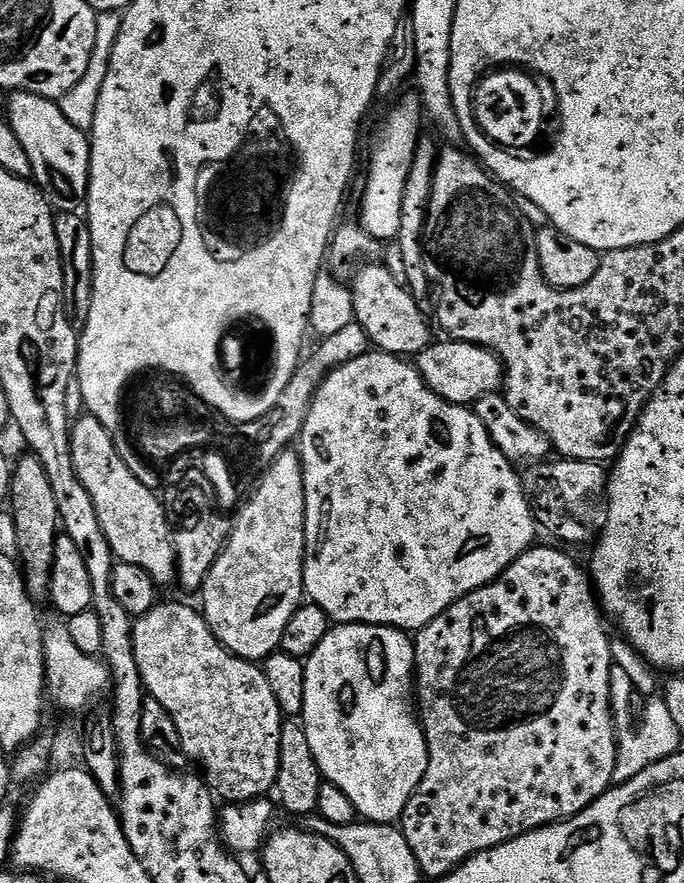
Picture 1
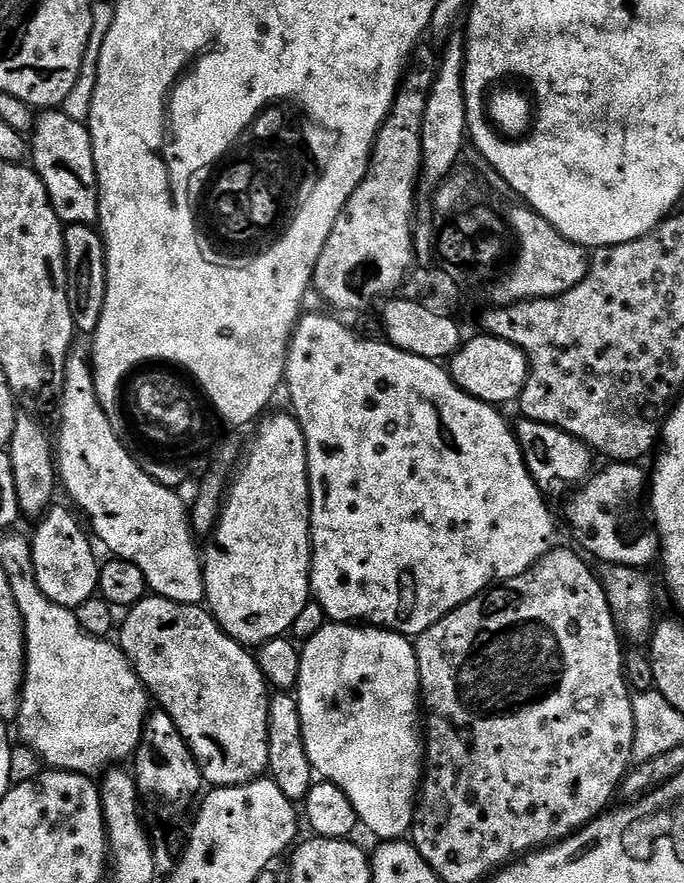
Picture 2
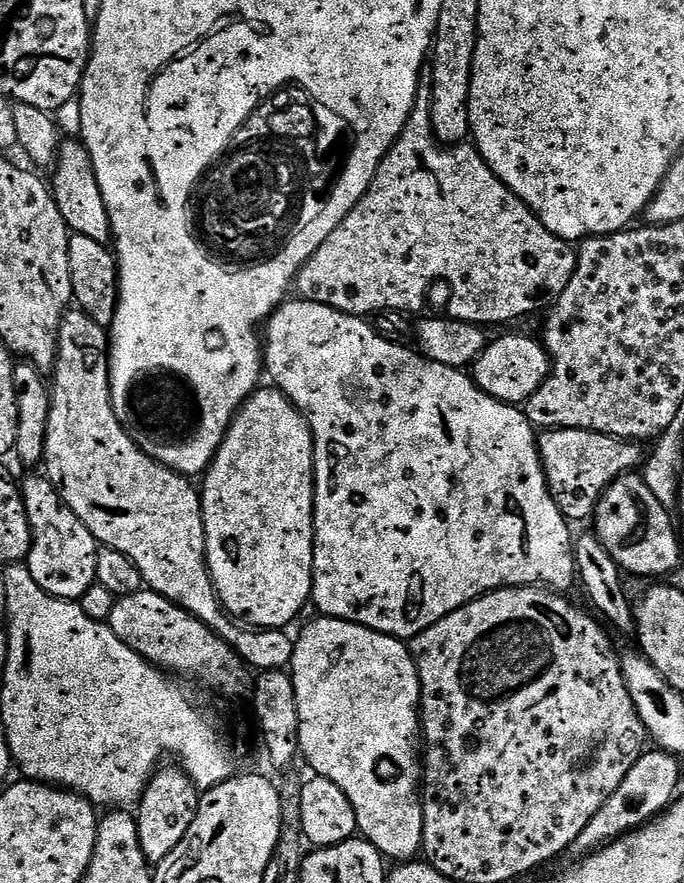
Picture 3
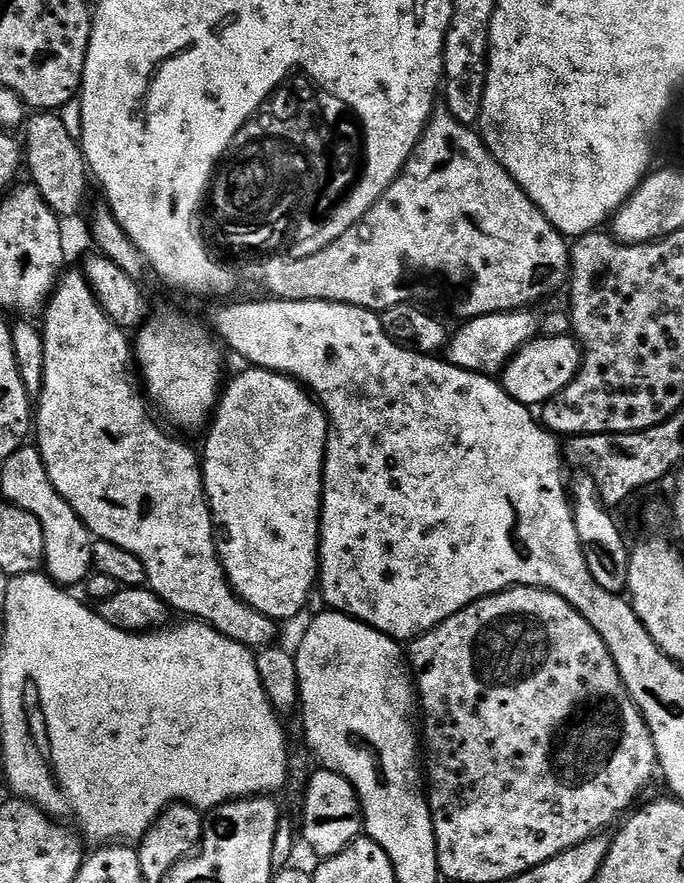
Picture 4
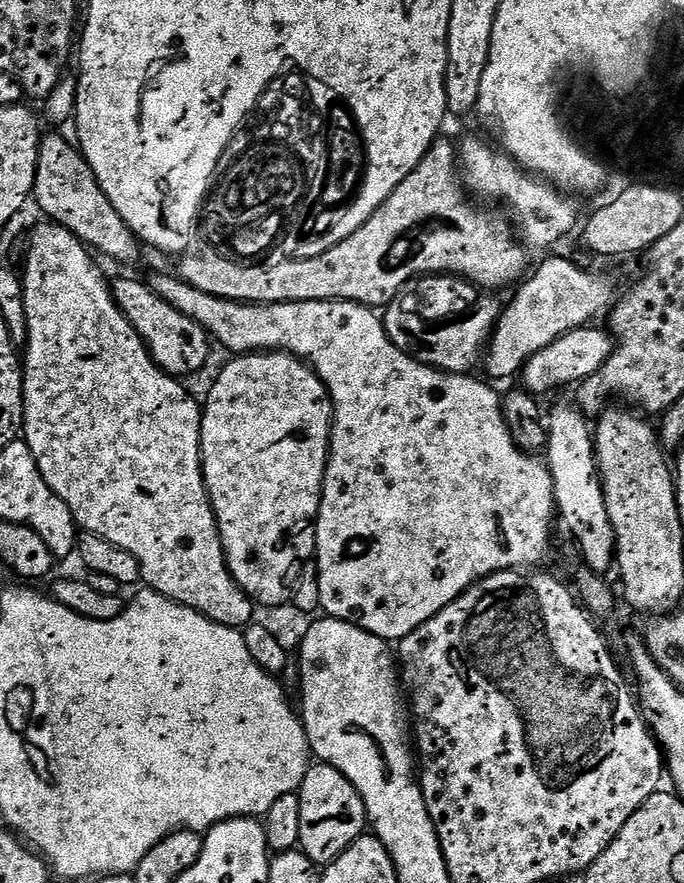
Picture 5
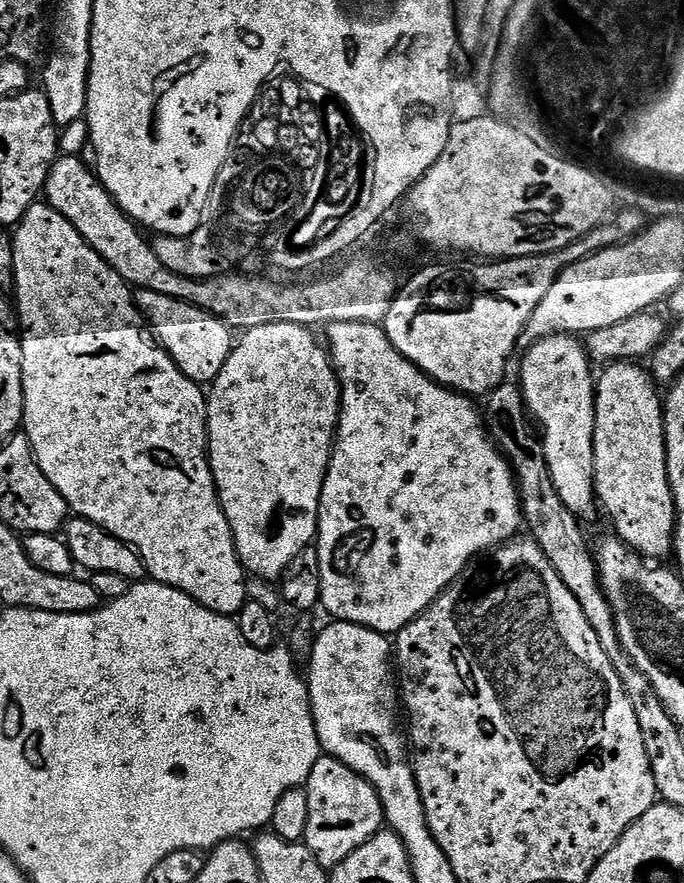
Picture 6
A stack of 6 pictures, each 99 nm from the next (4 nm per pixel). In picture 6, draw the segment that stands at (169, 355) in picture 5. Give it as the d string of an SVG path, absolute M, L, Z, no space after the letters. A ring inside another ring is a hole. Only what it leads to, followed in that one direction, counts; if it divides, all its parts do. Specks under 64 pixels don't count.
M139 289L134 299L145 321L150 325L154 339L163 346L175 362L176 368L186 378L201 386L211 385L218 378L226 358L230 358L234 347L234 332L217 316L211 316L206 310L178 302L178 298L166 298L154 290Z

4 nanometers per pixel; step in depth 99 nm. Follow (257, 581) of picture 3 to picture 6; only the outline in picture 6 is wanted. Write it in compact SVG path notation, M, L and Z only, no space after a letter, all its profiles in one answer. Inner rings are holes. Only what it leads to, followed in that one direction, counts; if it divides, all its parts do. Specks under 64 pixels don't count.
M278 322L270 326L254 326L247 329L243 333L244 336L235 341L230 358L226 358L226 366L222 366L222 370L218 374L218 378L213 380L210 385L210 391L207 393L206 399L208 401L208 464L212 468L212 477L216 483L216 493L220 499L222 510L226 514L226 518L230 522L230 530L234 534L234 542L236 543L236 553L240 559L240 565L244 567L245 573L251 574L253 577L269 582L276 582L284 576L291 564L299 558L299 556L310 548L310 545L316 538L316 527L320 521L320 495L322 494L322 486L324 479L328 473L328 464L332 461L332 450L336 443L336 425L340 423L340 379L336 376L336 367L332 365L332 357L325 345L316 337L317 333L310 328L303 328L301 324L291 324L290 322Z

